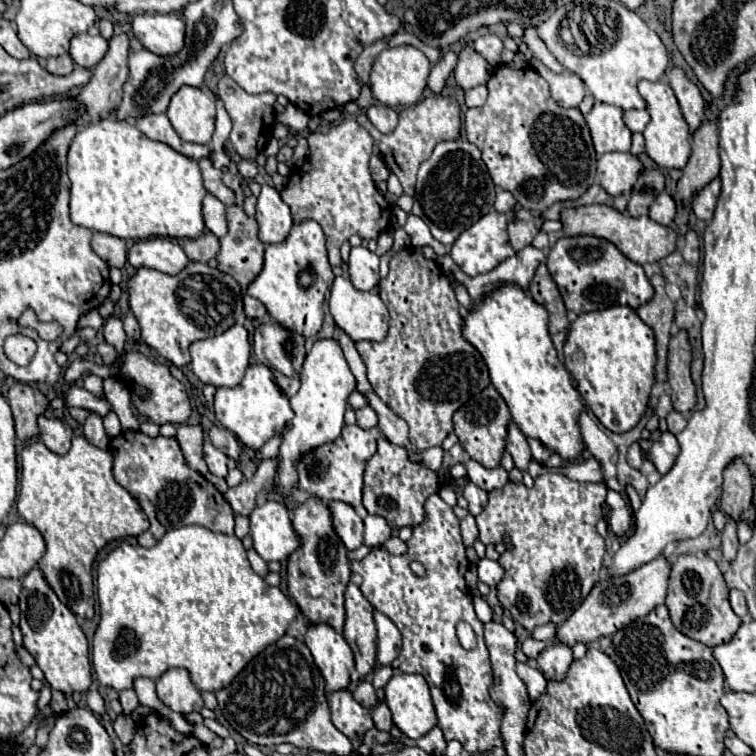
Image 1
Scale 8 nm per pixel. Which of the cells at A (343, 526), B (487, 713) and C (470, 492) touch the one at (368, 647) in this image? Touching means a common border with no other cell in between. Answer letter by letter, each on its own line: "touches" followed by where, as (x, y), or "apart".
A: apart
B: touches (365, 597)
C: apart

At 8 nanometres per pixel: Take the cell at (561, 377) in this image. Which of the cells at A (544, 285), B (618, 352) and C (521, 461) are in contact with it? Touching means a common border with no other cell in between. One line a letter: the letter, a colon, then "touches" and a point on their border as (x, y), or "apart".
A: touches (543, 307)
B: touches (572, 379)
C: touches (520, 429)

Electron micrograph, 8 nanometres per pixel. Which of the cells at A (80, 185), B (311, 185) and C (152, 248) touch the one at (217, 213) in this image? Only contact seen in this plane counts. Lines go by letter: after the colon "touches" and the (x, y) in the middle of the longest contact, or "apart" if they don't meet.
A: touches (202, 211)
B: apart
C: apart

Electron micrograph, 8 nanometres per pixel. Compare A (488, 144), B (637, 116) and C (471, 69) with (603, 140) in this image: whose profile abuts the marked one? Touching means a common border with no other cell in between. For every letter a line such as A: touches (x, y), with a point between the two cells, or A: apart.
A: touches (590, 136)
B: touches (626, 123)
C: apart

